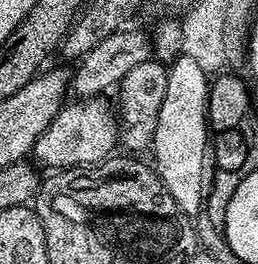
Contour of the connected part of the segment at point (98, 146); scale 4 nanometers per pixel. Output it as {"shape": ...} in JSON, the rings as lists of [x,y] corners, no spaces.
{"shape":[[[101,96],[69,101],[48,125],[46,132],[38,136],[32,145],[31,157],[41,167],[49,166],[47,169],[52,172],[74,166],[94,166],[105,161],[115,151],[112,149],[118,146],[118,114],[108,100]]]}

